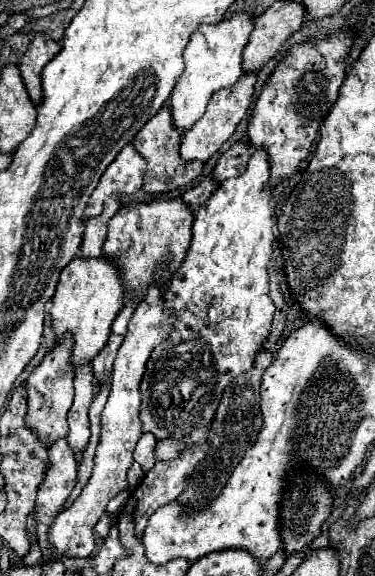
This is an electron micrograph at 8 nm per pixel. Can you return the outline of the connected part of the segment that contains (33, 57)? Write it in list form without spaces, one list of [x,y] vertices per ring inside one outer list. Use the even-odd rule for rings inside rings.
[[[35,34],[35,38],[31,40],[29,50],[25,52],[19,70],[21,70],[21,78],[23,84],[29,92],[29,98],[33,100],[35,106],[39,106],[43,102],[43,88],[41,88],[41,72],[45,68],[45,64],[49,60],[53,60],[59,52],[59,44],[49,40],[45,34]]]

